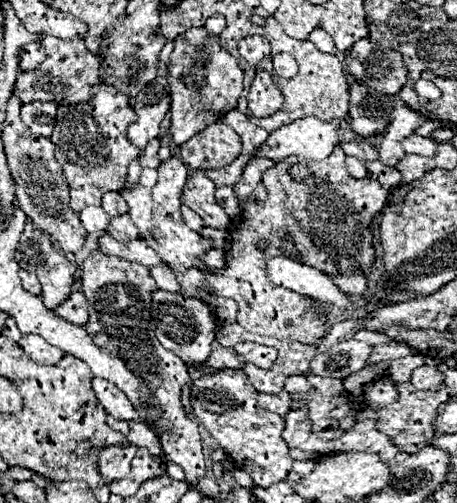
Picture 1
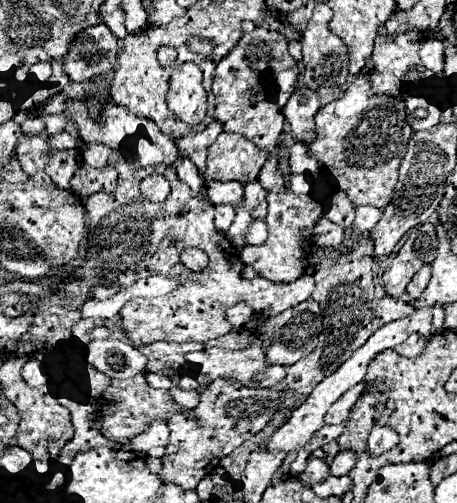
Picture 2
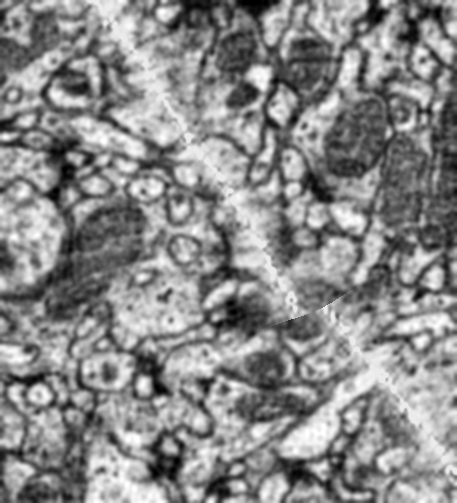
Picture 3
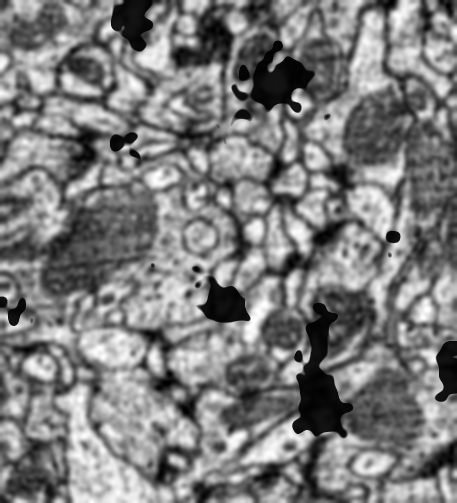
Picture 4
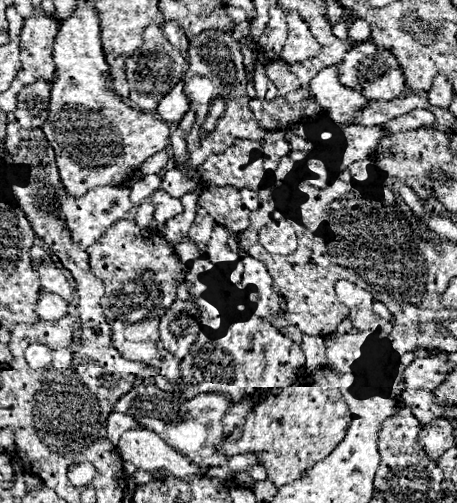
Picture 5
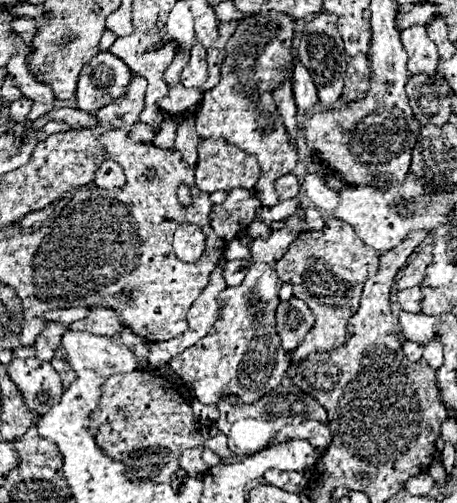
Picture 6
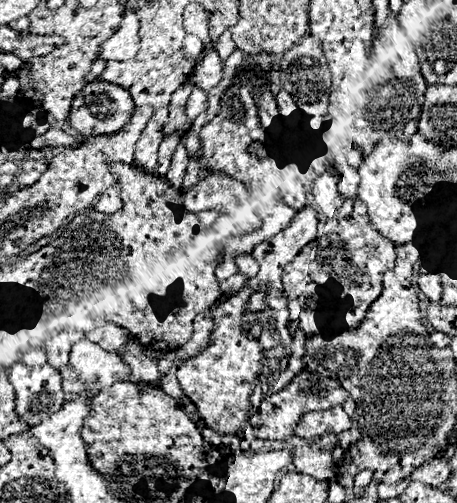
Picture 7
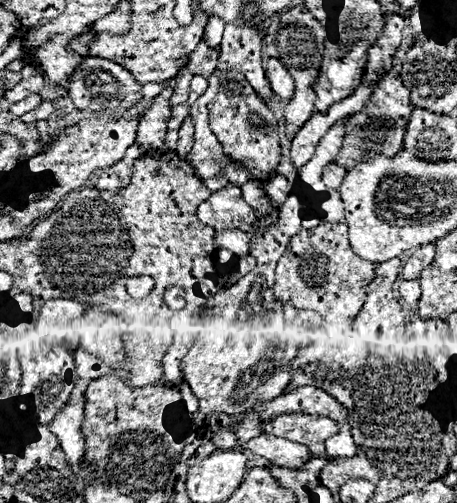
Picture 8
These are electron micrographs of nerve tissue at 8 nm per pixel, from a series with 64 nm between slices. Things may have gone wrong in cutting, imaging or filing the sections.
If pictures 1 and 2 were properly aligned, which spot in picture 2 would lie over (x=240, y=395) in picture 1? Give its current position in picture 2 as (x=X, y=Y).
(x=215, y=400)

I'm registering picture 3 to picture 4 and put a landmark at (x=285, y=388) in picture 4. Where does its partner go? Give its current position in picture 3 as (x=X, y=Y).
(x=311, y=381)

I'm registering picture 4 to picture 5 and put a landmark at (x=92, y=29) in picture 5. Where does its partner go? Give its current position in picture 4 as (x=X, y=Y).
(x=364, y=17)

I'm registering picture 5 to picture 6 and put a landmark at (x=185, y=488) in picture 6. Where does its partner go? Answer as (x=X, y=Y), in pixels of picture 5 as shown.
(x=254, y=501)

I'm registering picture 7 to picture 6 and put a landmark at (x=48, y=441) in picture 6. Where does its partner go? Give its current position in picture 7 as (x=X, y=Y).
(x=38, y=443)

